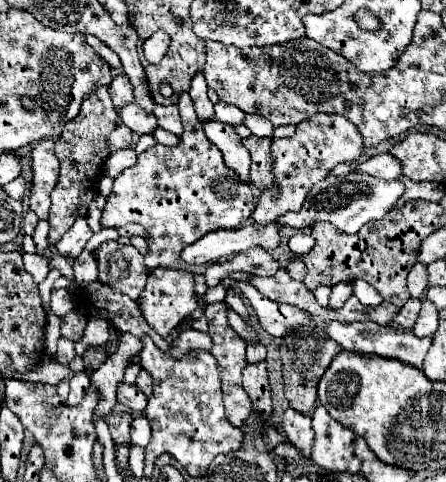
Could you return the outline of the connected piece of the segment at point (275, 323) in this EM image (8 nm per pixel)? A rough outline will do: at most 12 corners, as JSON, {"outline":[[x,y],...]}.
{"outline":[[226,277],[251,302],[262,328],[284,336],[290,328],[310,326],[300,308],[274,304],[251,284]]}

